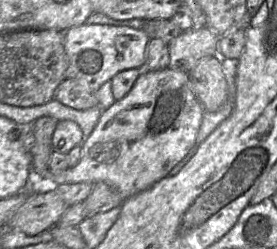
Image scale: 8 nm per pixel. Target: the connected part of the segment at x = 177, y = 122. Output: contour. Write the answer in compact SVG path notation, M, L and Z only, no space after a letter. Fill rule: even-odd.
M170 67L158 71L143 70L129 93L103 110L92 133L81 144L82 157L79 163L59 174L48 172L42 180L33 180L49 186L105 182L126 200L168 176L171 169L190 152L195 144L204 111L188 72Z

